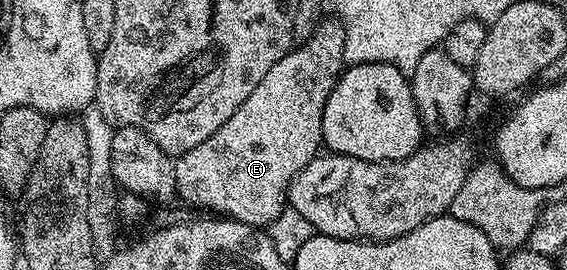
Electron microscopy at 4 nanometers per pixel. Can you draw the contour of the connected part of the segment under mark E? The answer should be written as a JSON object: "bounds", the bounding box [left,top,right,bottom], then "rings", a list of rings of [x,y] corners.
{"bounds":[174,18,345,230],"rings":[[[338,18],[324,19],[307,41],[292,47],[285,58],[281,58],[281,62],[277,62],[277,66],[273,66],[261,82],[257,82],[257,90],[253,90],[253,94],[237,106],[233,118],[229,118],[225,126],[174,161],[178,199],[195,208],[208,208],[211,211],[208,213],[240,220],[256,230],[272,224],[277,214],[288,207],[287,187],[291,179],[320,155],[323,115],[327,112],[327,103],[330,100],[332,103],[335,84],[345,71],[344,48],[345,30]]]}

